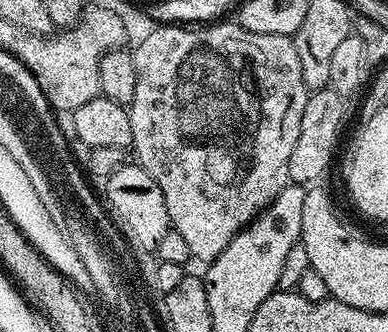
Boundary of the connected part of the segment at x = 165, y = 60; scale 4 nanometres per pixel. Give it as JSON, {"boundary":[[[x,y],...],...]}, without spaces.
{"boundary":[[[218,20],[213,24],[202,24],[191,28],[186,24],[158,24],[151,34],[142,38],[132,53],[136,60],[136,92],[128,107],[132,120],[132,154],[137,165],[143,166],[160,184],[160,192],[164,192],[164,204],[168,208],[170,225],[180,232],[180,237],[188,243],[191,259],[199,258],[202,264],[213,262],[230,241],[238,235],[249,222],[254,221],[263,210],[267,210],[276,200],[276,196],[285,187],[291,185],[288,172],[288,160],[292,160],[292,148],[296,148],[296,140],[300,136],[300,119],[304,116],[304,104],[308,97],[306,85],[303,84],[303,73],[300,72],[300,58],[296,56],[296,44],[288,34],[265,34],[264,32],[248,32],[234,20]]]}

